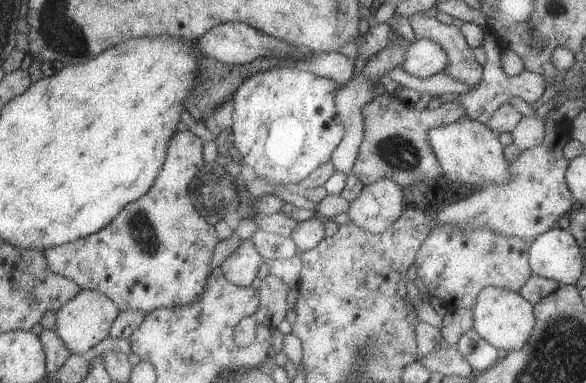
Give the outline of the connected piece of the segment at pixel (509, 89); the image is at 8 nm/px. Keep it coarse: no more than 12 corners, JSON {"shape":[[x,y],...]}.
{"shape":[[485,29],[480,81],[456,102],[486,126],[496,108],[518,96],[528,104],[545,81],[526,70],[506,75],[497,38]]}

